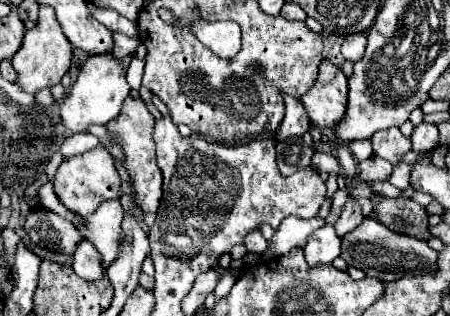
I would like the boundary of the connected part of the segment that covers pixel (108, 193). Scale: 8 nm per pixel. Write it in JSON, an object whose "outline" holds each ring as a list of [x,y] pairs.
{"outline":[[[103,146],[87,150],[79,156],[65,158],[55,172],[53,186],[55,186],[55,194],[59,196],[61,204],[79,216],[93,214],[99,208],[99,204],[103,204],[105,200],[119,200],[121,198],[119,172],[111,160],[111,154]]]}

